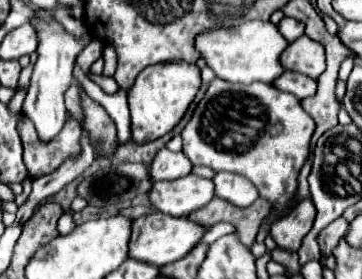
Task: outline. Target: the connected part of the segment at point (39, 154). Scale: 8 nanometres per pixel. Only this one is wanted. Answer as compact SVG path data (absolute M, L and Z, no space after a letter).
M24 118L20 136L22 136L22 144L24 144L24 164L30 172L30 176L38 178L38 176L54 172L58 168L58 164L62 164L62 160L66 160L66 156L78 154L80 124L74 118L68 118L60 136L54 138L50 144L42 144L38 140L30 120Z

